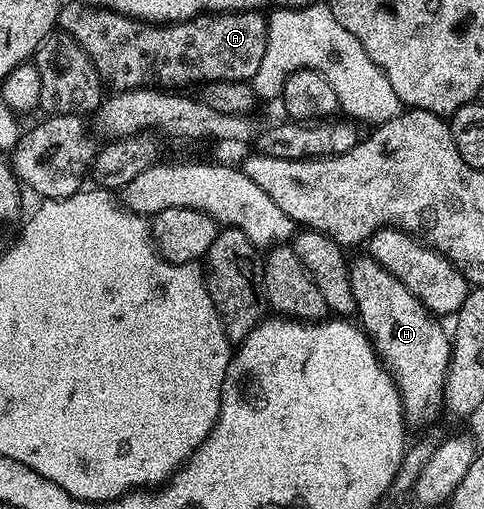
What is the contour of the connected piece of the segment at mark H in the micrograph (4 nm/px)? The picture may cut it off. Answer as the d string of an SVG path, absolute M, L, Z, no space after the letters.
M361 255L356 262L353 260L349 264L349 277L358 324L368 334L377 357L396 384L405 422L411 428L412 425L416 429L426 428L442 408L444 378L452 362L449 330L444 330L427 307L371 257Z

